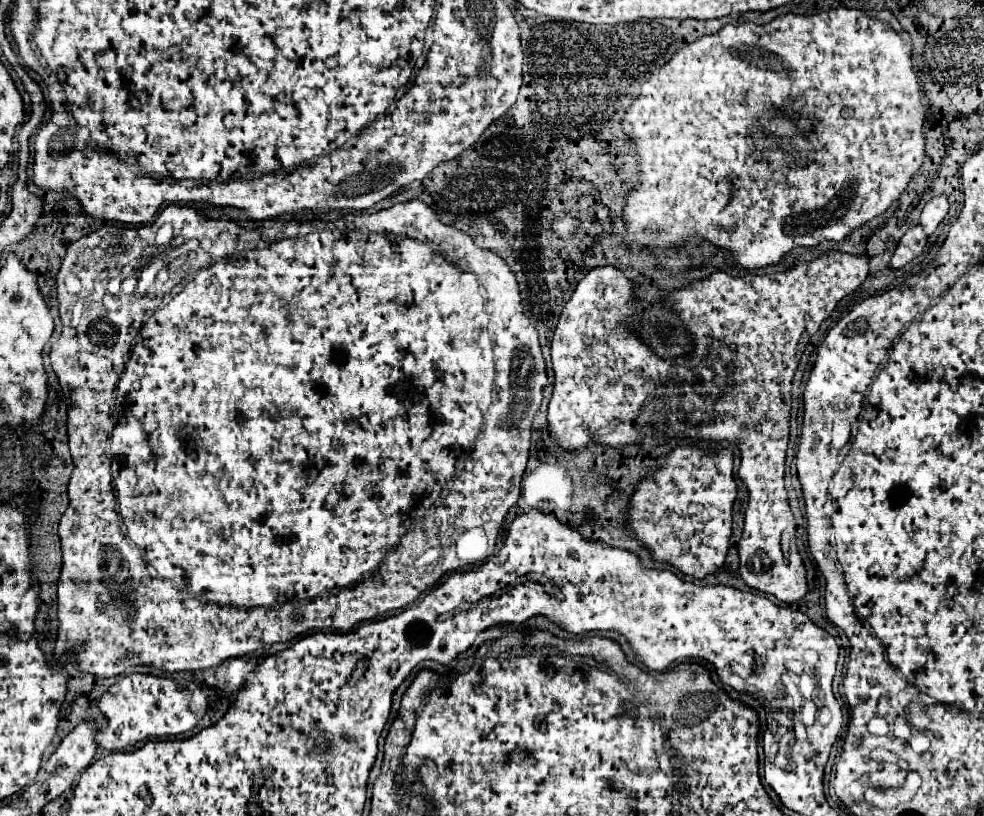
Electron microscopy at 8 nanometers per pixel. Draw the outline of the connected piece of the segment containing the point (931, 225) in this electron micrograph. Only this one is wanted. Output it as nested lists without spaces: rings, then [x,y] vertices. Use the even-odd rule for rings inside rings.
[[[933,197],[933,199],[925,205],[925,209],[923,209],[923,213],[921,213],[919,225],[923,227],[923,231],[925,231],[927,237],[933,235],[933,231],[937,229],[937,225],[945,219],[947,211],[949,211],[949,201],[947,201],[947,197]]]

